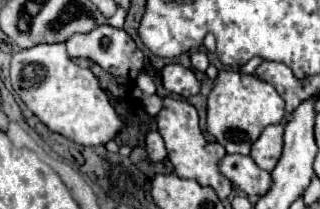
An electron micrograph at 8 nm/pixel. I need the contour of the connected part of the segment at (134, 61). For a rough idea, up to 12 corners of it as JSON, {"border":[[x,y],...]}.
{"border":[[107,24],[67,40],[69,56],[135,80],[143,52]]}

